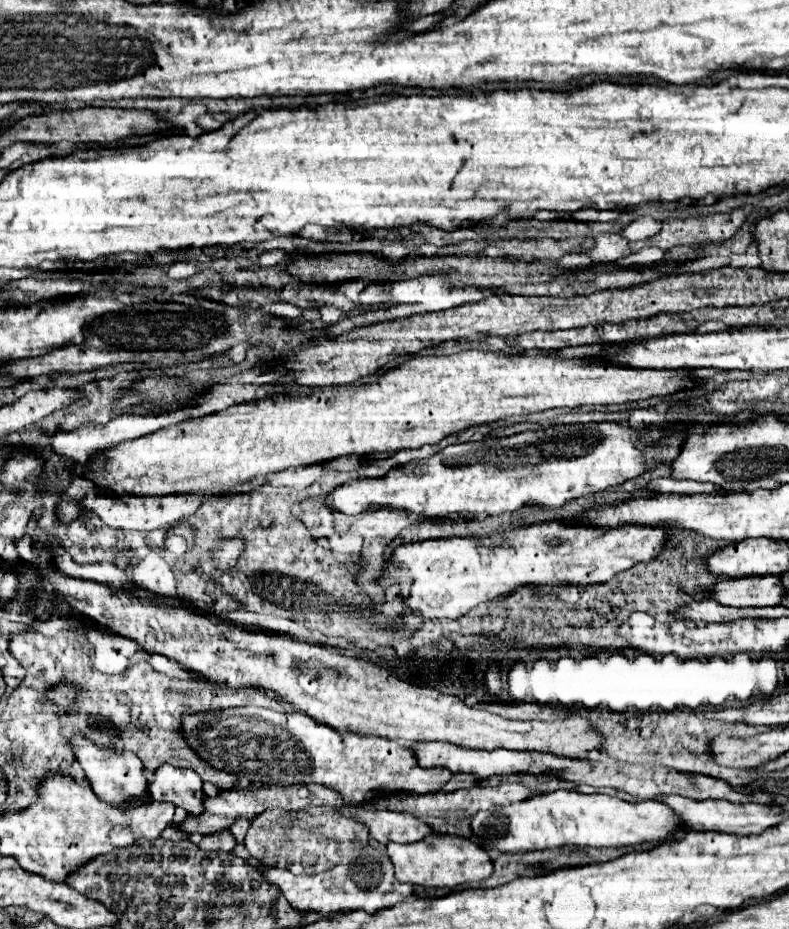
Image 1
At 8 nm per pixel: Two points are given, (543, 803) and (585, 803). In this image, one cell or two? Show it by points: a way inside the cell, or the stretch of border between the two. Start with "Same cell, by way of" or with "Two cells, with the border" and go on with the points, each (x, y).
Same cell, by way of (564, 805)

